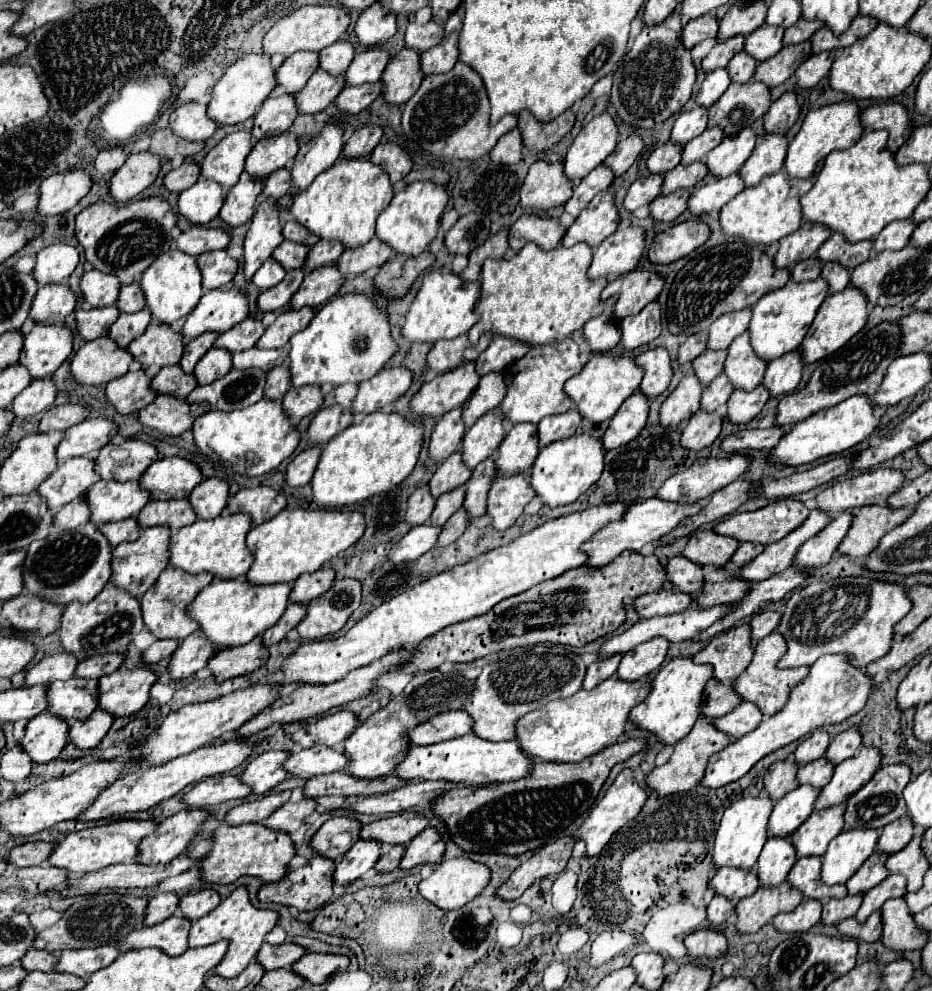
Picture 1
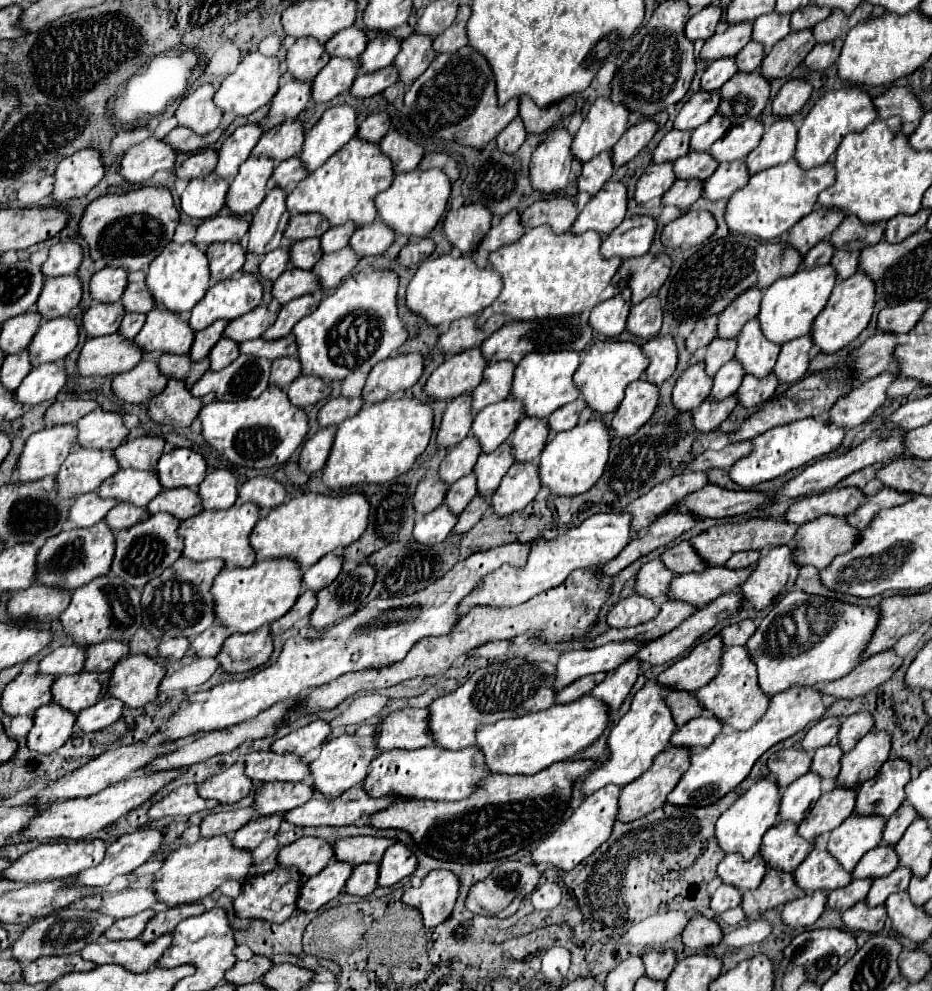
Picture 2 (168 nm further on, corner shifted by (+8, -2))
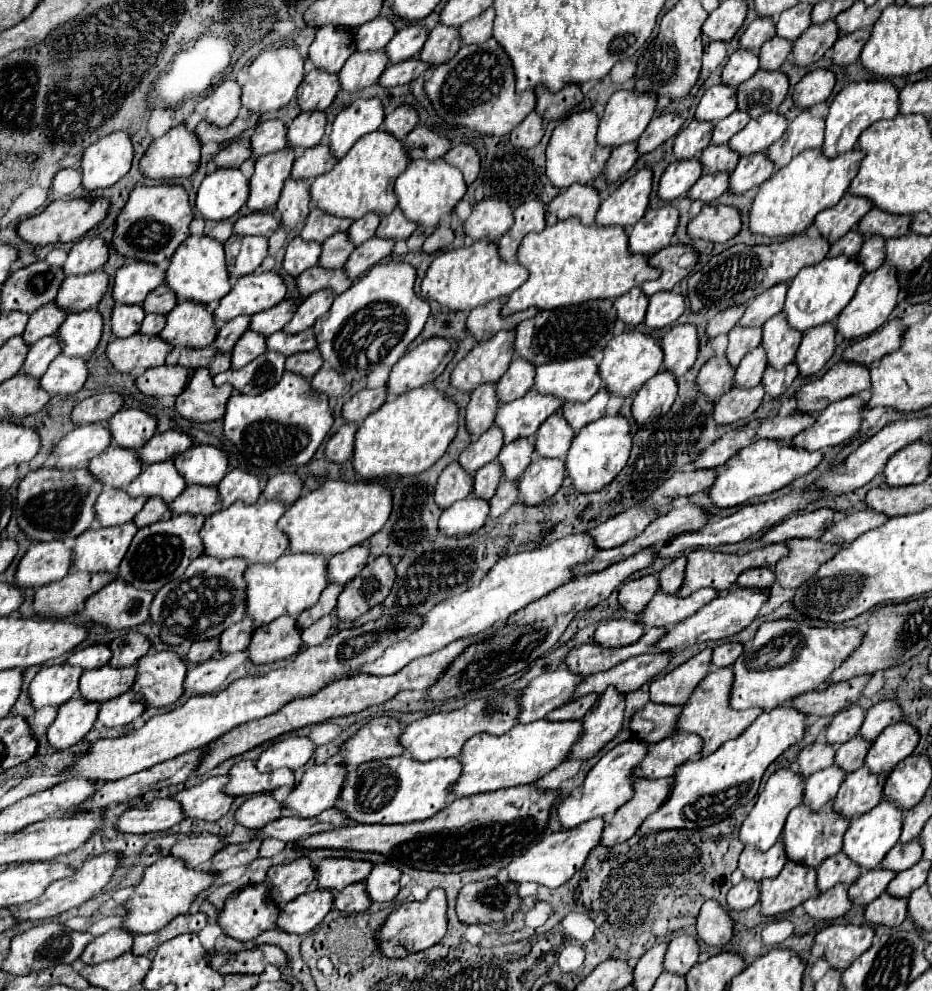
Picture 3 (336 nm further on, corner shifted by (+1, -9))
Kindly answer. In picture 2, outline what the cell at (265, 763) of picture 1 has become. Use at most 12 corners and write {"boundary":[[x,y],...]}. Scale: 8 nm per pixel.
{"boundary":[[246,763],[200,785],[200,795],[220,803],[236,803],[254,787],[244,773]]}

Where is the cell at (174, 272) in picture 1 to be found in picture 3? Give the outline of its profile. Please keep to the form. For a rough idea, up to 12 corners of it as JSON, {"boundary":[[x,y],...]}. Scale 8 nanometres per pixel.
{"boundary":[[189,236],[165,282],[211,304],[231,290],[223,242]]}

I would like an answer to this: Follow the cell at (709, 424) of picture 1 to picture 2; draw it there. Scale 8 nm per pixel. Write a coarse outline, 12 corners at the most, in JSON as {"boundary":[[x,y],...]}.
{"boundary":[[736,397],[706,399],[694,413],[696,431],[714,431],[736,407]]}

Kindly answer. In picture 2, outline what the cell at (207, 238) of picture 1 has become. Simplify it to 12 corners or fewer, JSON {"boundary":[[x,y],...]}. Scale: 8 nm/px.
{"boundary":[[216,215],[198,225],[192,243],[238,243],[248,221]]}

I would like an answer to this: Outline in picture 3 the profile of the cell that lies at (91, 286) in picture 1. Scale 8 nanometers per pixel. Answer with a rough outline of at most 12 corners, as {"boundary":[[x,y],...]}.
{"boundary":[[133,260],[117,270],[117,304],[143,304],[165,282],[151,262]]}

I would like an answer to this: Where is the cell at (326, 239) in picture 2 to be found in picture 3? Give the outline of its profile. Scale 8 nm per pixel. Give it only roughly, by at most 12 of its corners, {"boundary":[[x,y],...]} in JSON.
{"boundary":[[377,212],[355,220],[349,228],[355,246],[373,238],[381,216]]}

